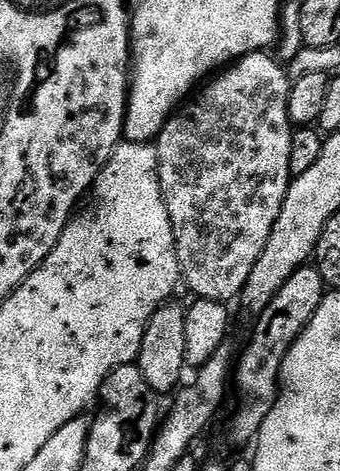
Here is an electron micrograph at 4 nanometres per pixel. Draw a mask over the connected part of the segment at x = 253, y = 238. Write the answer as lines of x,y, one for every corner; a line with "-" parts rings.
264,51
252,52
250,56
242,56
240,60
228,65
220,74
214,75
192,99
178,107
177,111
169,117
169,123
165,125
164,130
157,135
155,147
159,158
159,182
175,234
181,274
187,288
189,284
190,290
194,292
192,294
194,297
222,302
233,302
236,296
240,297
244,293
247,278
251,278
251,270
255,270
255,262
259,262
267,246
267,238
271,238
271,230
279,218
291,183
289,163
291,162
291,138
295,128
289,123
290,87
291,77
282,65
280,68

